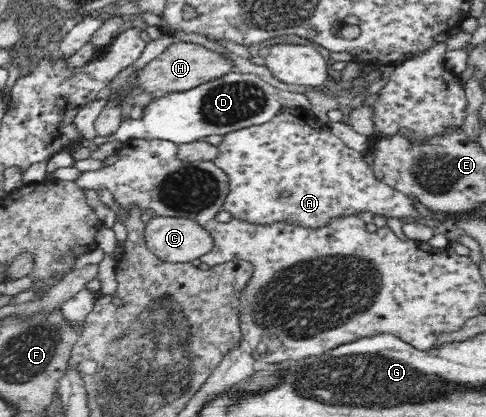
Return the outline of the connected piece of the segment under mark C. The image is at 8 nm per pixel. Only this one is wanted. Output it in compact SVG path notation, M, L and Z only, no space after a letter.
M154 216L145 223L145 240L150 251L165 262L190 262L210 253L212 230L186 217Z

